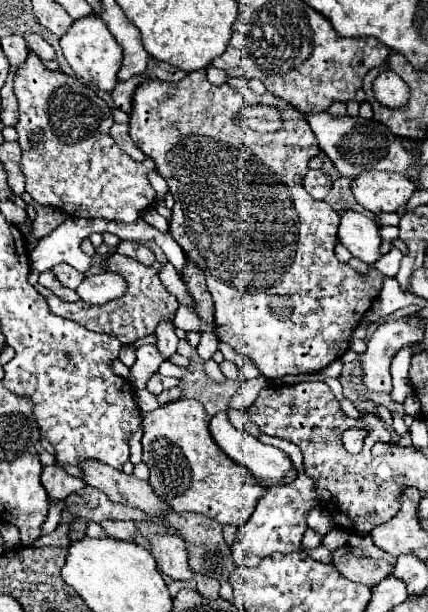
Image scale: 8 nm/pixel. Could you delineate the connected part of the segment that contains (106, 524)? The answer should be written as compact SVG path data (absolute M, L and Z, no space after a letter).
M103 520L101 528L107 532L107 536L119 540L133 540L137 532L135 522L123 522L123 520Z

